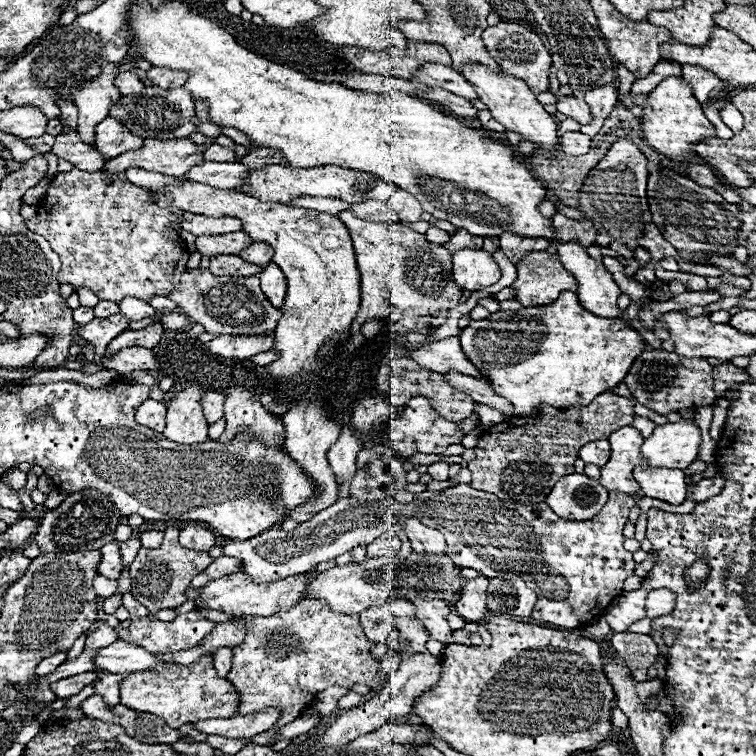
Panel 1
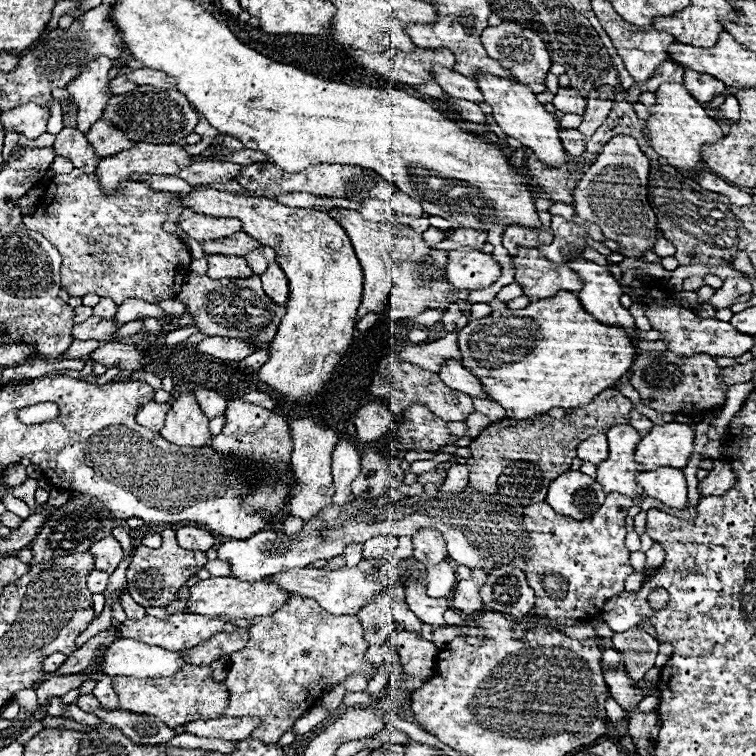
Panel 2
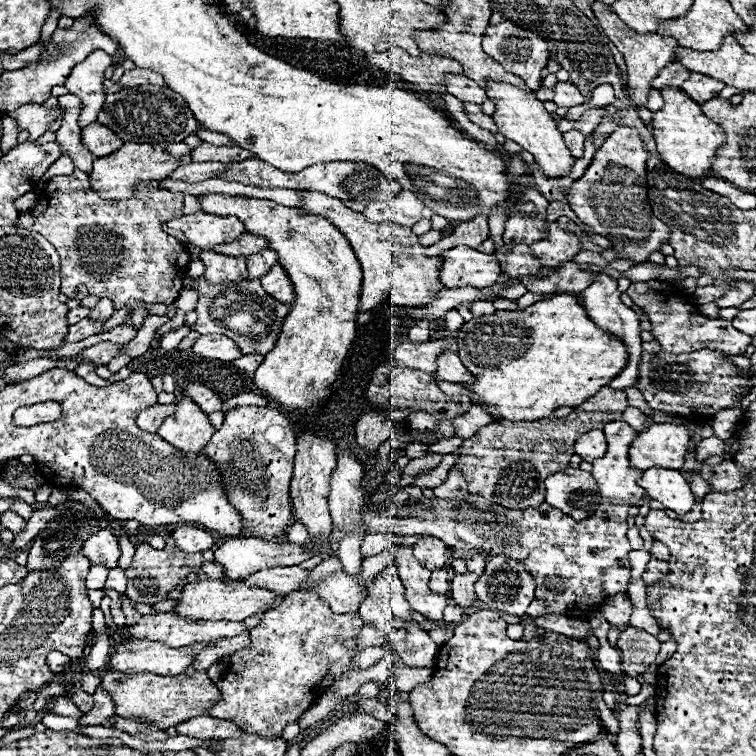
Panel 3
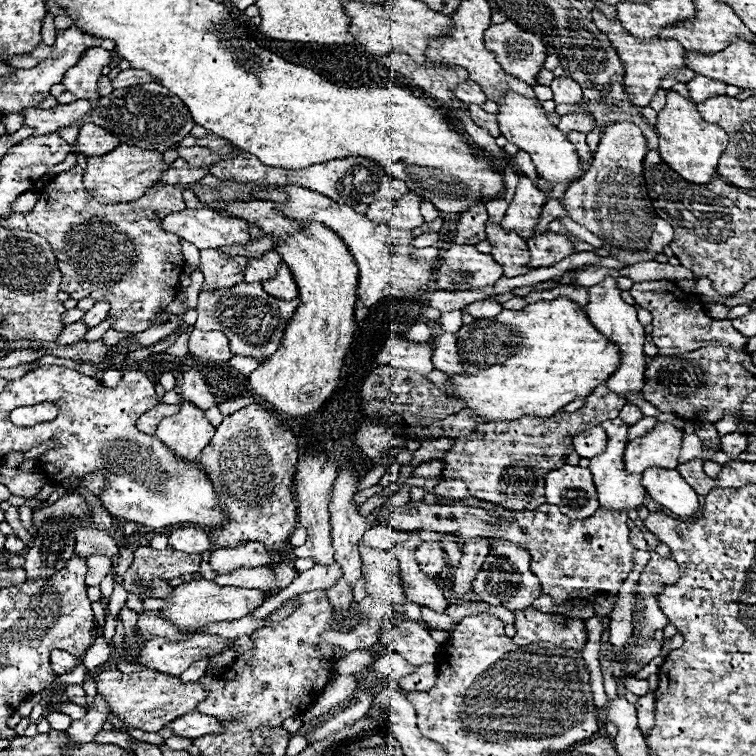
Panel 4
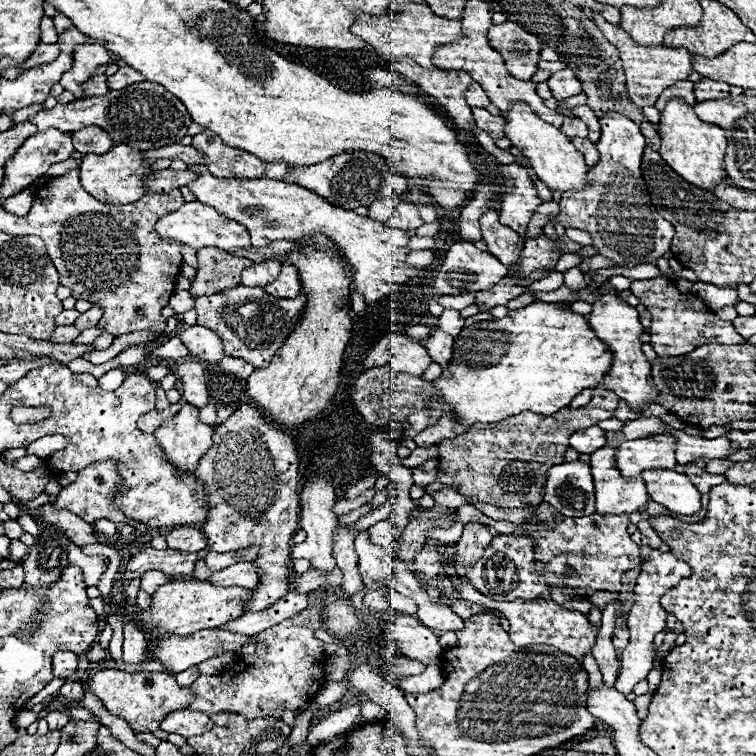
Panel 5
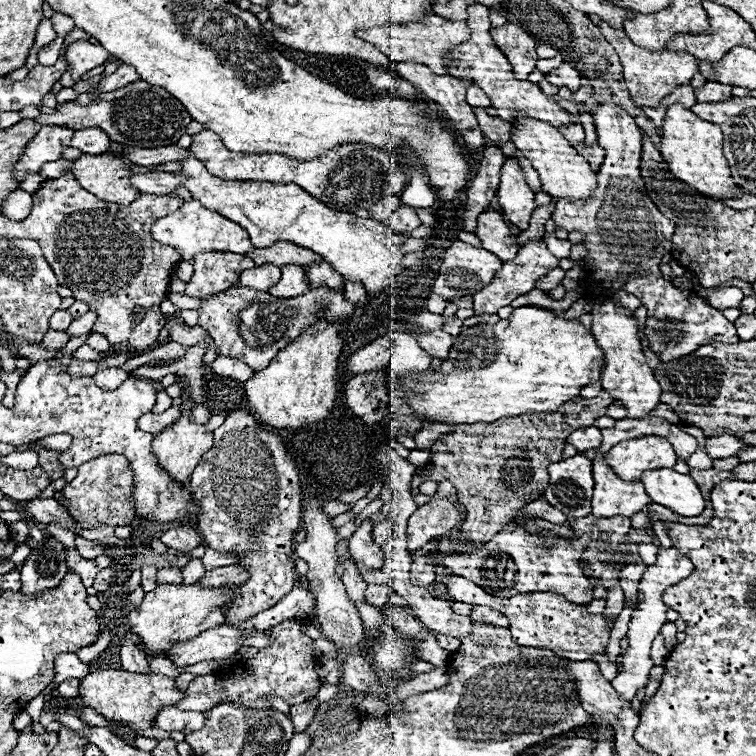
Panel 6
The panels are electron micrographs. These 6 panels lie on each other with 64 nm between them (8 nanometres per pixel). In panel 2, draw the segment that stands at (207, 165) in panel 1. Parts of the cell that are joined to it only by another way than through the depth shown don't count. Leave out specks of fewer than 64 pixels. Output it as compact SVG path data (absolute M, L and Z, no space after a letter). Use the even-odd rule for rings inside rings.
M198 160L178 172L182 180L188 184L216 184L216 182L230 182L240 174L240 164L234 162L218 162L218 160Z

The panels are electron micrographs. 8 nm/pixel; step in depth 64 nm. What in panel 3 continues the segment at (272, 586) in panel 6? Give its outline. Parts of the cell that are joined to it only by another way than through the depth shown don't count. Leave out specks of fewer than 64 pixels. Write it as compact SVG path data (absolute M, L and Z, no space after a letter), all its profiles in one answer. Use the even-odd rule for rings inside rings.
M236 406L226 412L224 424L210 442L206 444L204 452L214 460L224 476L228 500L236 506L236 510L244 518L244 536L262 536L262 538L280 538L284 536L292 518L292 504L290 504L290 478L296 454L296 436L288 420L274 408L260 408L260 406Z

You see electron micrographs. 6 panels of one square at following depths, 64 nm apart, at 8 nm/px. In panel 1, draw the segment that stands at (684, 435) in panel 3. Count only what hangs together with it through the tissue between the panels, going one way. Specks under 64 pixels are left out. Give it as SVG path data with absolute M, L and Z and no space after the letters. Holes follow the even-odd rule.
M678 420L654 430L642 444L642 456L652 468L680 468L684 470L698 458L700 428L694 420Z

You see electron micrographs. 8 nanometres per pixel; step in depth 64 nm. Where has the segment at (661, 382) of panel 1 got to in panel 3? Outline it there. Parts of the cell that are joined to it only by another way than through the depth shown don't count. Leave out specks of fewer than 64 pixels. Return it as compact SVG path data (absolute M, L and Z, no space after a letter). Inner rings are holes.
M698 350L690 354L642 352L636 388L644 394L644 400L652 410L710 420L718 410L730 408L738 400L738 394L748 390L748 378L736 374L738 368L726 360L726 354L710 350Z

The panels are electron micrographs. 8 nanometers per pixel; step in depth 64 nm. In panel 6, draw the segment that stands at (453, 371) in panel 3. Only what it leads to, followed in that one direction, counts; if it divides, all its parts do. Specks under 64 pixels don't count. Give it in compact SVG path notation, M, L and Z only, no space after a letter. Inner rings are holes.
M442 330L420 332L420 334L416 334L416 340L422 344L422 348L428 350L430 356L436 356L440 360L444 360L448 356L448 350L452 346L452 336Z

